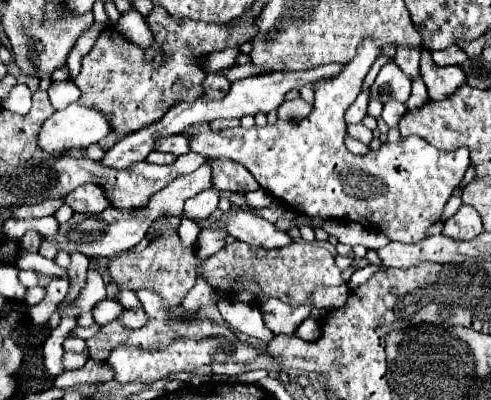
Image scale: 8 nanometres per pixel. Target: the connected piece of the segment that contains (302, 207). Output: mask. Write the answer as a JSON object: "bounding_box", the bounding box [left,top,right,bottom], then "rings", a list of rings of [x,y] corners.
{"bounding_box":[189,38,471,242],"rings":[[[369,38],[361,40],[361,44],[357,46],[357,56],[351,62],[347,62],[337,76],[321,80],[321,94],[315,92],[313,112],[305,120],[299,122],[277,120],[277,124],[265,124],[253,128],[237,126],[219,132],[213,132],[207,126],[205,130],[189,136],[189,146],[193,152],[199,152],[207,158],[229,158],[243,164],[255,176],[255,180],[261,184],[263,190],[267,190],[275,200],[287,204],[299,214],[323,216],[335,220],[345,218],[345,222],[357,222],[363,224],[365,228],[379,230],[389,240],[419,242],[427,238],[427,230],[441,220],[447,200],[451,198],[453,190],[461,184],[465,170],[471,164],[469,150],[459,148],[453,152],[445,152],[431,146],[427,140],[419,136],[407,136],[407,138],[399,138],[397,142],[385,142],[381,144],[379,150],[375,152],[369,150],[365,156],[355,156],[345,148],[343,136],[347,124],[343,120],[343,114],[359,96],[363,80],[379,54],[381,48],[377,48],[373,40]]]}

